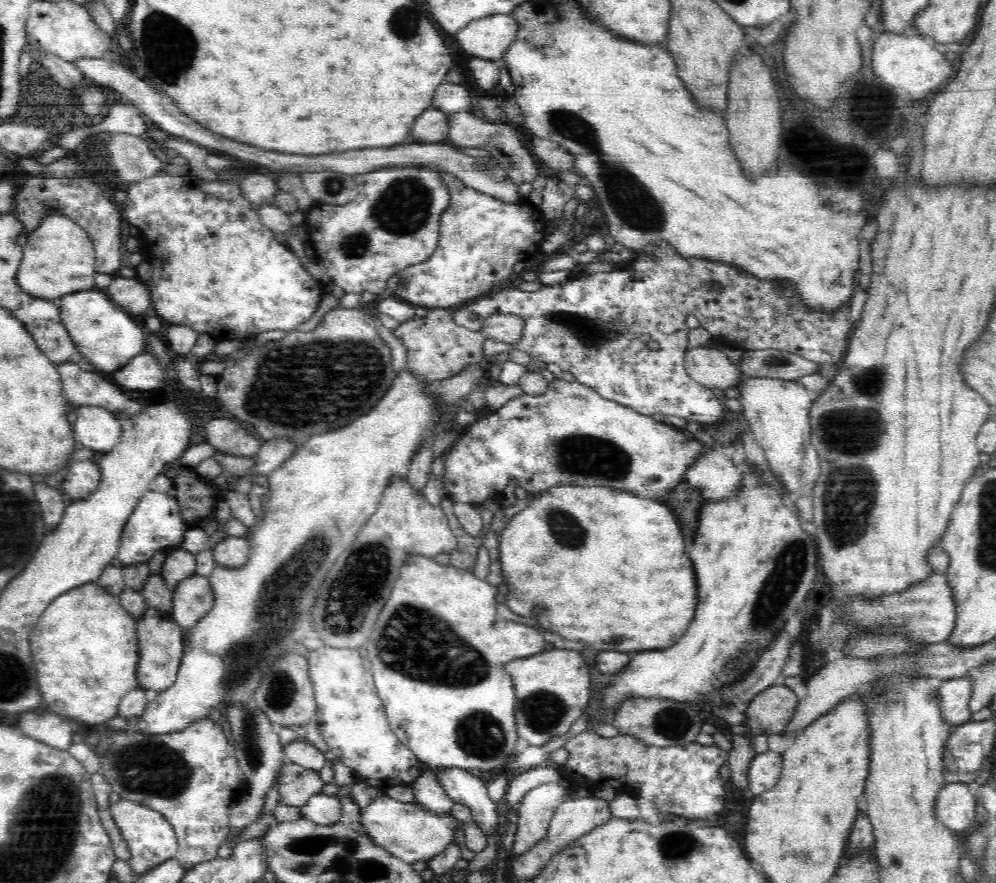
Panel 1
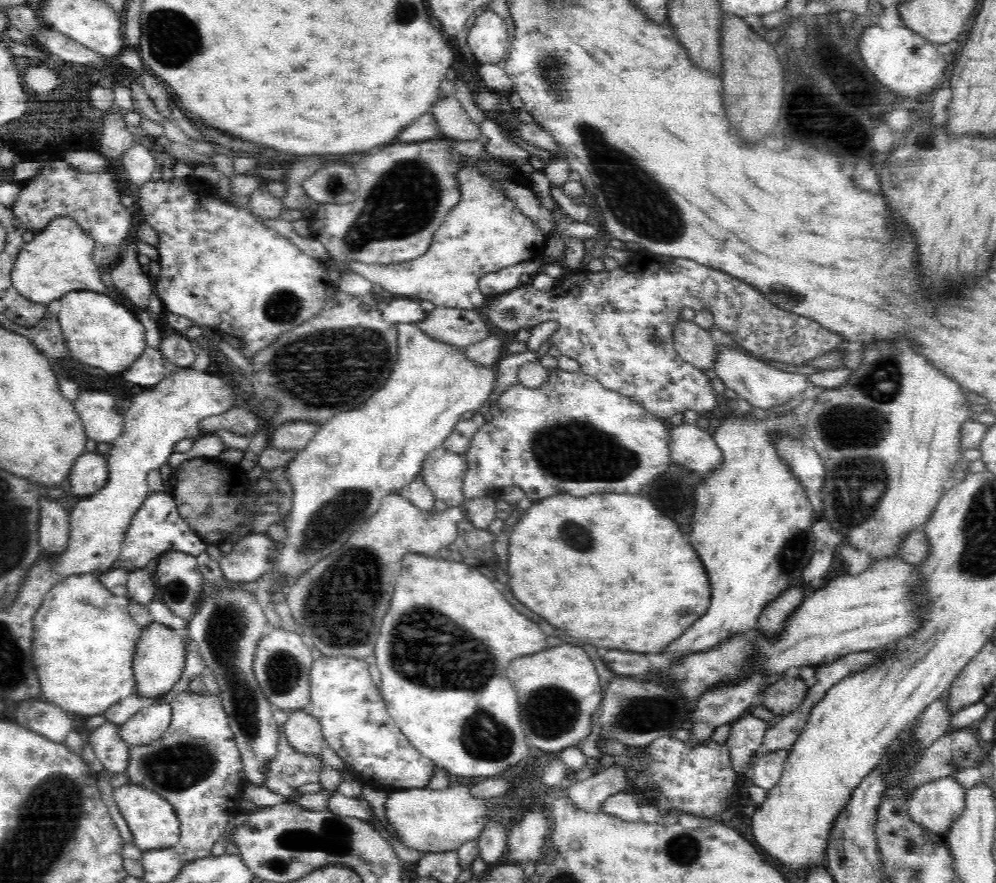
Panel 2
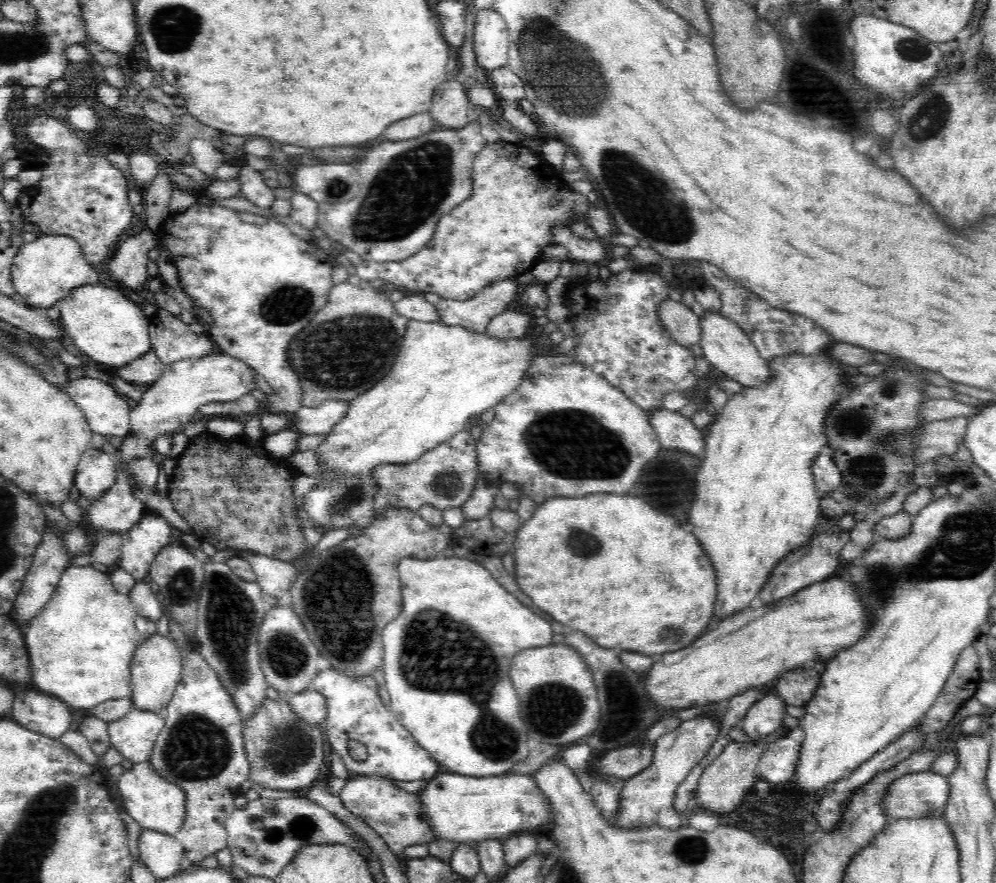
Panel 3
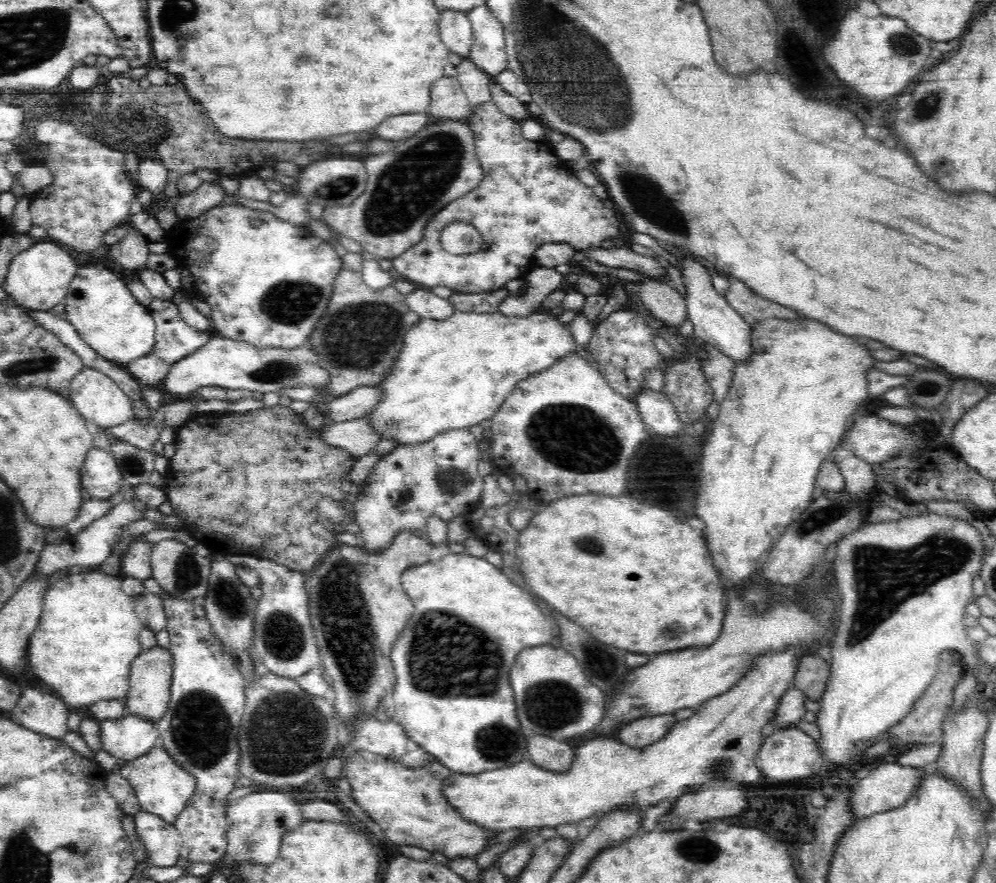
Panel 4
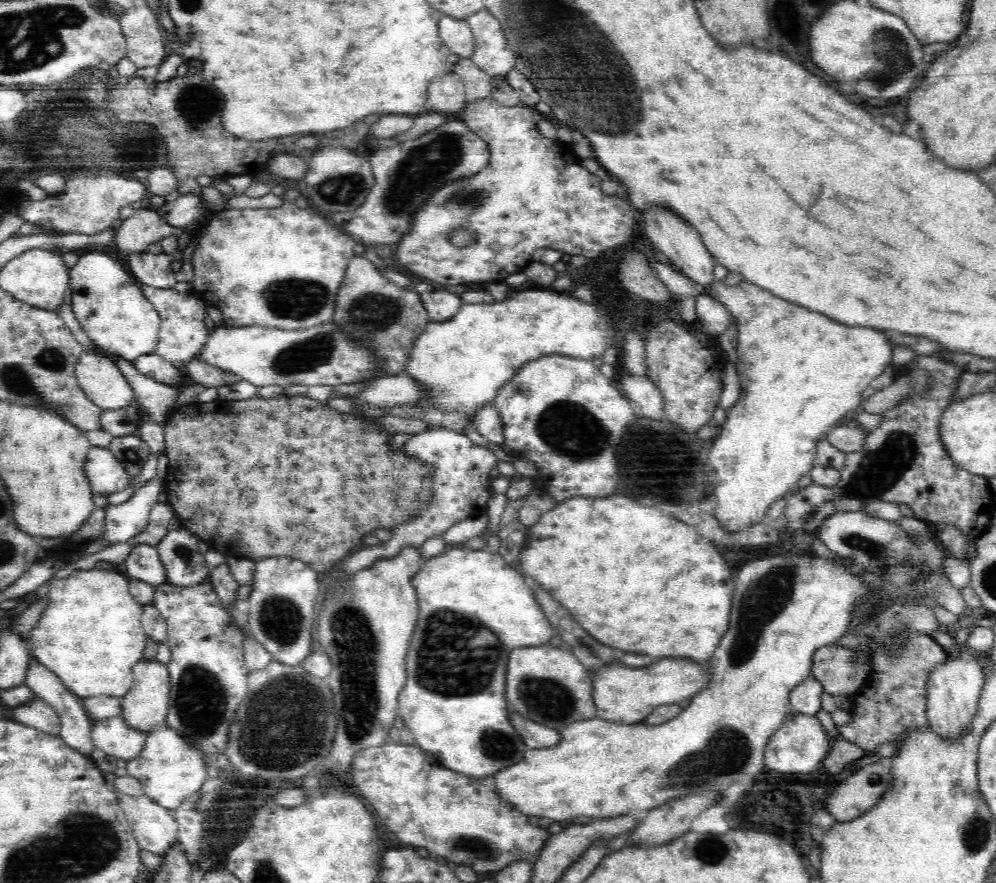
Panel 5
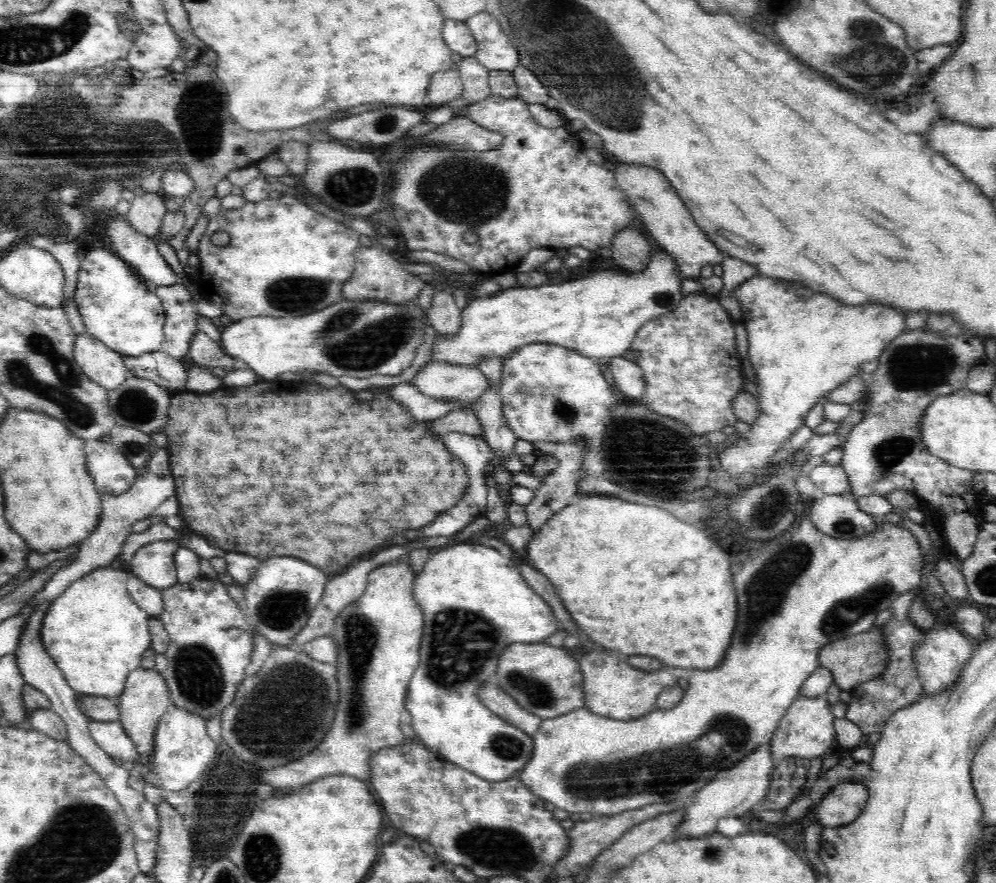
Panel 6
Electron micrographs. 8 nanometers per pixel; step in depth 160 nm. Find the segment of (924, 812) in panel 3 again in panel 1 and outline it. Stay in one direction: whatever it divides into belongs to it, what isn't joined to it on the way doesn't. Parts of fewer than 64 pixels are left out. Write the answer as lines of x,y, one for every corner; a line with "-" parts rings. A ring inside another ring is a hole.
950,782
938,790
935,818
958,834
974,822
977,804
976,796
966,783

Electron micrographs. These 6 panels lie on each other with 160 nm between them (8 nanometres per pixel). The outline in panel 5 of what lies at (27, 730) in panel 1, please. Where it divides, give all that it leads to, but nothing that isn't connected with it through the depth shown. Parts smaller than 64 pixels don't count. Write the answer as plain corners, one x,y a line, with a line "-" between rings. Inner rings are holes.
38,696
30,704
16,707
12,716
18,723
33,726
46,734
53,736
60,734
61,721
57,711

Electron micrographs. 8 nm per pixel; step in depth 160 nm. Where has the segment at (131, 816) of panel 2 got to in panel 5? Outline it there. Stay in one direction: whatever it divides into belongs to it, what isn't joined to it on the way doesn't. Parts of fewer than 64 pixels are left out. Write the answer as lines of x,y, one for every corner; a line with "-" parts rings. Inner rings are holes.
160,726
148,733
142,753
127,761
126,770
128,775
140,781
146,798
150,797
162,808
175,812
186,797
198,793
205,785
205,756
186,736
168,726

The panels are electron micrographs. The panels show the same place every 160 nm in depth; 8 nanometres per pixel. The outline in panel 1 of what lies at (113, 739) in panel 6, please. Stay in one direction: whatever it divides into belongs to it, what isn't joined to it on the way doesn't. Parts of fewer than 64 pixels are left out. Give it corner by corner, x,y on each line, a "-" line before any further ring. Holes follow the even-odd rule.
406,370
400,374
400,378
396,376
396,380
390,384
390,390
382,396
366,412
354,419
354,422
348,422
346,426
339,427
338,430
330,430
316,434
312,438
308,438
299,448
297,448
290,458
287,458
276,470
273,470
268,477
268,493
264,494
263,498
263,519
257,519
254,526
251,526
252,532
248,534
247,539
252,549
250,558
246,564
240,568
230,568
222,565
216,565
207,577
209,580
212,592
214,593
213,607
189,630
189,633
183,639
184,654
182,655
180,670
176,682
170,689
164,690
160,695
150,702
145,709
145,712
140,717
136,728
141,733
148,734
168,734
170,732
182,730
186,726
194,723
195,720
207,718
207,715
212,712
220,712
224,718
231,707
248,707
253,704
253,697
258,691
259,684
262,683
263,676
267,674
266,670
270,670
270,666
274,666
274,660
280,658
282,654
295,650
296,644
302,642
304,638
308,638
306,634
312,630
312,622
310,622
310,610
314,606
314,598
318,598
319,587
322,586
322,580
326,578
327,571
334,566
337,558
346,550
355,540
358,531
366,524
366,521
376,512
378,503
380,502
384,489
389,485
394,478
406,478
407,470
412,460
412,456
420,446
422,436
426,434
426,430
432,428
434,416
434,399
429,396
427,386
430,382
422,382
418,384

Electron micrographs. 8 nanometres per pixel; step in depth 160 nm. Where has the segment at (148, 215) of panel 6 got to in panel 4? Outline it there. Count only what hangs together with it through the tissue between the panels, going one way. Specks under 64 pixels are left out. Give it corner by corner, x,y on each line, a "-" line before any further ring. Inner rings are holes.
131,230
120,242
108,247
109,256
123,269
139,271
147,266
149,240
138,230

